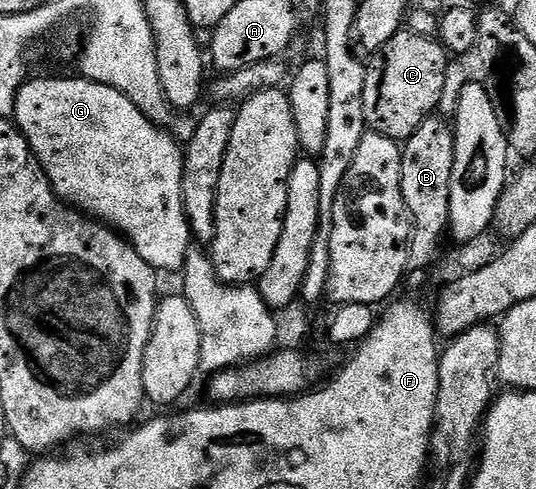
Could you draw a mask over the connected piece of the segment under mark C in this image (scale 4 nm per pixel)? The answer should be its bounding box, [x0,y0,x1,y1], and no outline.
[364,32,448,144]

